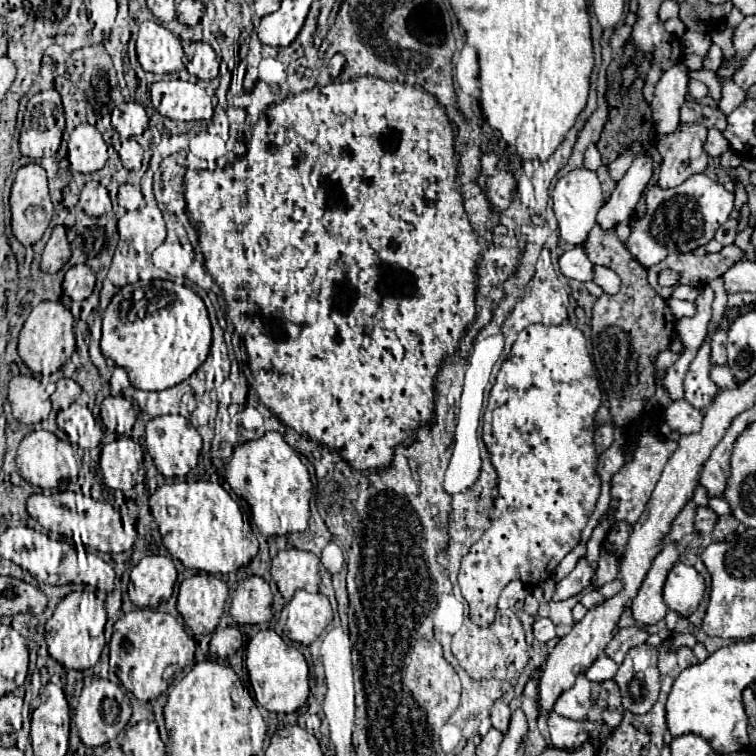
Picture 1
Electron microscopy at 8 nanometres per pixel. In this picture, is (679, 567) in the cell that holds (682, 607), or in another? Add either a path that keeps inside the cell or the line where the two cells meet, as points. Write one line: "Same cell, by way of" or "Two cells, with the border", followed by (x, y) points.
Same cell, by way of (687, 584)

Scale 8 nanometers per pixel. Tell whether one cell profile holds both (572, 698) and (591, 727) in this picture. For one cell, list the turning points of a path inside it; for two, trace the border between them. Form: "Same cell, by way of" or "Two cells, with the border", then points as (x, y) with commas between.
Two cells, with the border (553, 710), (555, 710), (559, 715), (567, 717), (567, 719), (582, 721), (587, 716), (588, 710), (592, 707), (593, 703)

